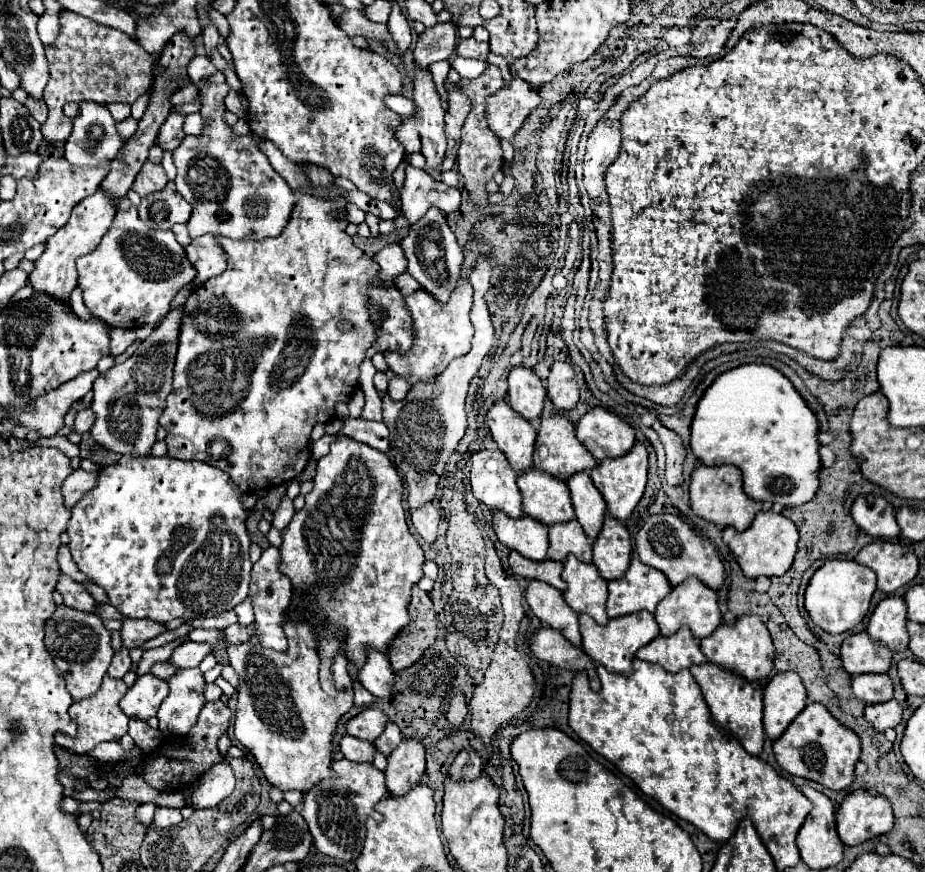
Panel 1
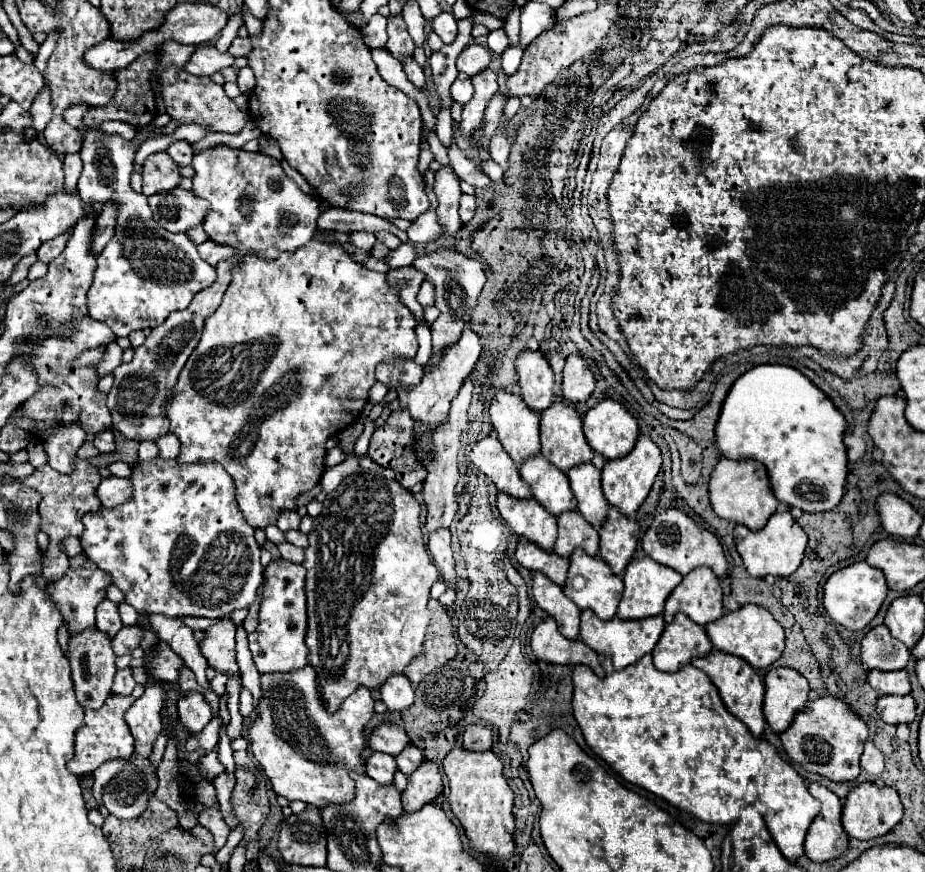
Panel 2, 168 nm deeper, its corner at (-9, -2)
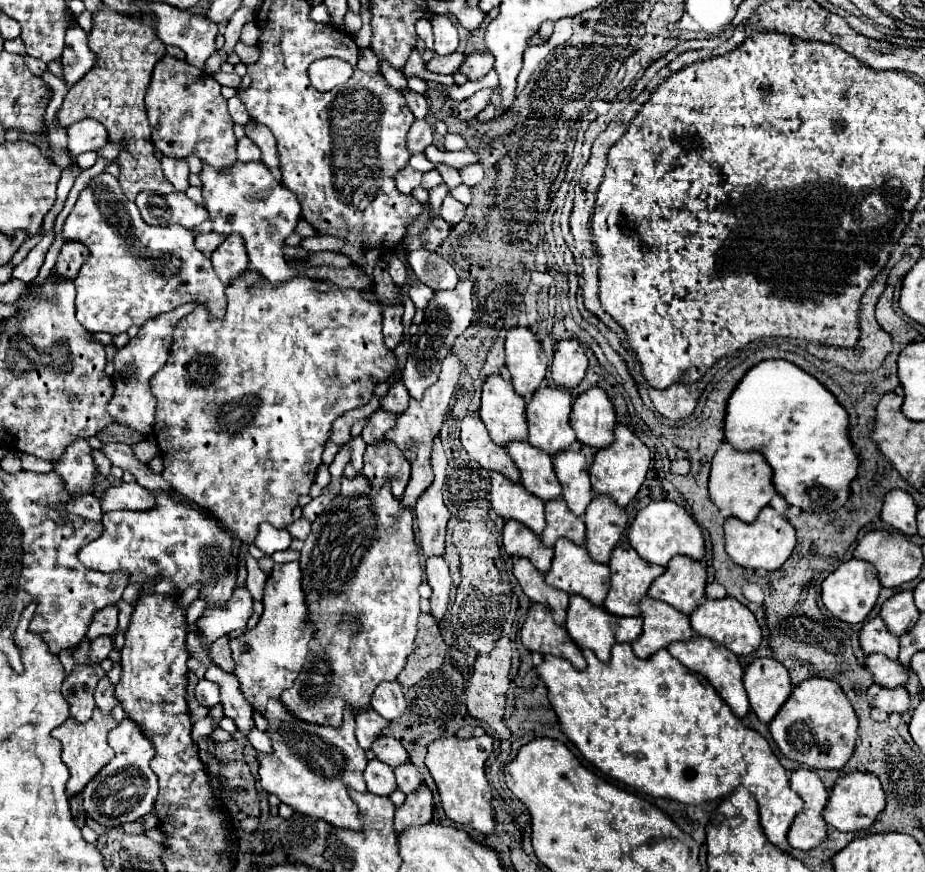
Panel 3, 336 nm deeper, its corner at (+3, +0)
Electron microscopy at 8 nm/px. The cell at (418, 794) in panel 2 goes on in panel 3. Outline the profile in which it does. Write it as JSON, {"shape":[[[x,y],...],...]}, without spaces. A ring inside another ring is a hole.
{"shape":[[[421,785],[419,791],[411,793],[405,805],[395,809],[395,833],[403,833],[409,827],[425,825],[433,819],[433,797],[427,785]]]}

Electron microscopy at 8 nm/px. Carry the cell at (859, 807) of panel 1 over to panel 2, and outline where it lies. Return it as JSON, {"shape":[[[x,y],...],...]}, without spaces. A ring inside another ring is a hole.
{"shape":[[[863,783],[863,785],[857,785],[847,795],[847,801],[843,807],[843,829],[853,839],[861,839],[861,841],[875,839],[889,833],[901,821],[901,817],[903,817],[903,805],[893,787],[879,789],[875,783]]]}

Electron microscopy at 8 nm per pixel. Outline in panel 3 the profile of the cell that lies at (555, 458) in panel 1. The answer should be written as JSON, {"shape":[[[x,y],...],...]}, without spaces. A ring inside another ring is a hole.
{"shape":[[[539,387],[531,401],[527,403],[527,423],[529,423],[529,437],[527,441],[535,445],[537,449],[543,449],[551,455],[569,449],[569,445],[575,441],[575,431],[569,425],[569,413],[571,413],[573,397],[567,389],[561,387]]]}

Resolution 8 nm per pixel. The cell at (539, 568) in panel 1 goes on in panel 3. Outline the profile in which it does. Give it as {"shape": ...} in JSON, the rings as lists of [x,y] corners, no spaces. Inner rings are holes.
{"shape":[[[509,519],[503,527],[503,547],[511,557],[527,557],[541,573],[547,573],[551,567],[553,549],[541,545],[539,535],[521,525],[519,521]]]}

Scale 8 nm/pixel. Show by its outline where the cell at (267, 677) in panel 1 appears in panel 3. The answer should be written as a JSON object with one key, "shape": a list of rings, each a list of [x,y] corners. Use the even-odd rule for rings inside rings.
{"shape":[[[271,699],[265,719],[269,721],[267,735],[275,751],[271,755],[259,755],[261,787],[299,813],[323,819],[333,827],[361,831],[363,823],[359,821],[359,809],[347,793],[347,789],[367,791],[363,779],[367,757],[355,739],[355,713],[345,711],[341,729],[319,727],[295,719],[279,699]]]}

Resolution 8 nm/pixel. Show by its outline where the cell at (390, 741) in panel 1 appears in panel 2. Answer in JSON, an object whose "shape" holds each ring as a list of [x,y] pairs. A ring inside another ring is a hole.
{"shape":[[[409,743],[409,747],[405,747],[405,751],[401,751],[401,755],[397,755],[397,767],[405,775],[415,771],[421,761],[423,761],[423,755],[421,755],[421,751],[413,743]]]}

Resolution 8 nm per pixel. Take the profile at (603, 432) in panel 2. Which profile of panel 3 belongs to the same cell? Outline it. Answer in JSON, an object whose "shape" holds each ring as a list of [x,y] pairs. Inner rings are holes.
{"shape":[[[591,387],[575,399],[571,427],[577,439],[593,449],[607,447],[613,441],[615,409],[601,387]]]}

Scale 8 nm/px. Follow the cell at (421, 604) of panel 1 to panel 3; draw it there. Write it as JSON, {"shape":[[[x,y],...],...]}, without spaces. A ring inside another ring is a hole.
{"shape":[[[419,615],[417,627],[419,627],[419,633],[415,639],[415,649],[409,655],[407,665],[397,677],[401,687],[411,687],[419,683],[425,675],[437,671],[447,653],[447,645],[431,615]]]}

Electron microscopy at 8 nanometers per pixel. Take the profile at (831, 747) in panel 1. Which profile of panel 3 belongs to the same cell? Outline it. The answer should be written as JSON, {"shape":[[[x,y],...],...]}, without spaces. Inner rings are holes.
{"shape":[[[811,677],[791,691],[777,717],[769,723],[769,729],[787,759],[811,769],[843,769],[855,749],[857,725],[857,715],[843,689],[831,679]]]}

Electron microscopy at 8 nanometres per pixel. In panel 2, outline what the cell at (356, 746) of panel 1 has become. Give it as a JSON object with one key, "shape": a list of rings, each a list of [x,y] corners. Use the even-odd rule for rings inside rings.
{"shape":[[[373,751],[365,761],[365,769],[367,769],[367,775],[371,779],[387,785],[387,783],[393,783],[393,773],[397,769],[397,763],[395,763],[393,755]]]}

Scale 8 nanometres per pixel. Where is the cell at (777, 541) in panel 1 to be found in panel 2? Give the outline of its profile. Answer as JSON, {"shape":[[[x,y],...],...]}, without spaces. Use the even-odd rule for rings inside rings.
{"shape":[[[787,511],[787,513],[773,513],[761,531],[751,531],[745,525],[737,525],[735,543],[747,571],[753,577],[767,577],[767,575],[789,577],[801,565],[807,547],[807,533],[797,525],[793,515]]]}

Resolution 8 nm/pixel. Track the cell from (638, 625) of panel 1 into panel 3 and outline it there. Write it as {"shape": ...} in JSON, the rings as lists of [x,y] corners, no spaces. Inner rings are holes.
{"shape":[[[571,595],[565,627],[567,627],[569,635],[573,637],[573,641],[581,649],[591,649],[597,655],[599,661],[609,661],[611,647],[615,643],[631,643],[631,641],[635,641],[641,635],[643,619],[641,617],[617,617],[617,615],[607,613],[603,607],[593,605],[591,601],[587,601],[581,595]]]}

